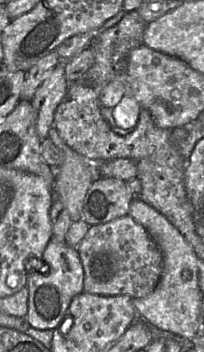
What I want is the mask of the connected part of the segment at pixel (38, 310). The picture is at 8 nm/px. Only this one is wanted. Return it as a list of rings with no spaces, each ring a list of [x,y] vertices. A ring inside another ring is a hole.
[[[52,238],[41,259],[49,266],[49,271],[28,273],[26,286],[29,297],[26,319],[36,329],[54,330],[63,319],[71,300],[83,292],[84,271],[77,249],[67,245],[65,241]]]

